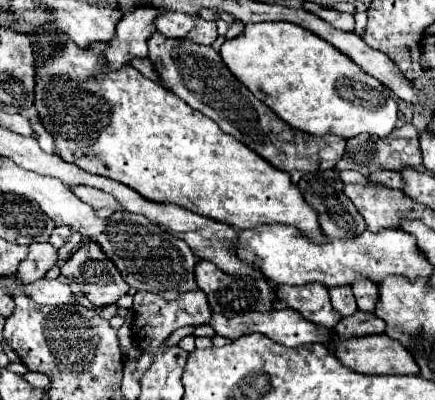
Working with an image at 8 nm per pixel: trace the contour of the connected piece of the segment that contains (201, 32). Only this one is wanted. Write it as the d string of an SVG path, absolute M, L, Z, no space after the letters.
M195 16L195 28L187 34L187 40L193 40L197 44L213 44L217 38L217 26L215 22L207 22L201 16Z

